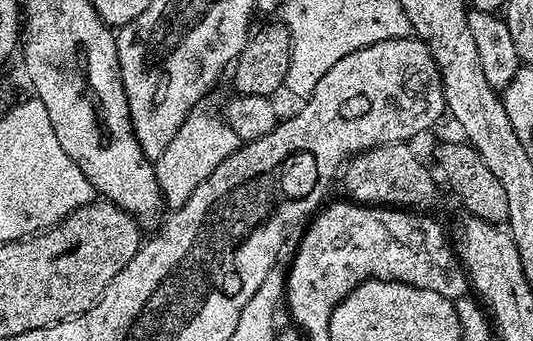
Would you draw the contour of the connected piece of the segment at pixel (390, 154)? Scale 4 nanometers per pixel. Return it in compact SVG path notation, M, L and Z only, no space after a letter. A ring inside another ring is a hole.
M391 142L355 155L342 170L344 190L349 194L345 195L357 203L379 204L384 208L424 208L436 194L437 179L434 174L432 179L431 172L412 148L402 142Z

